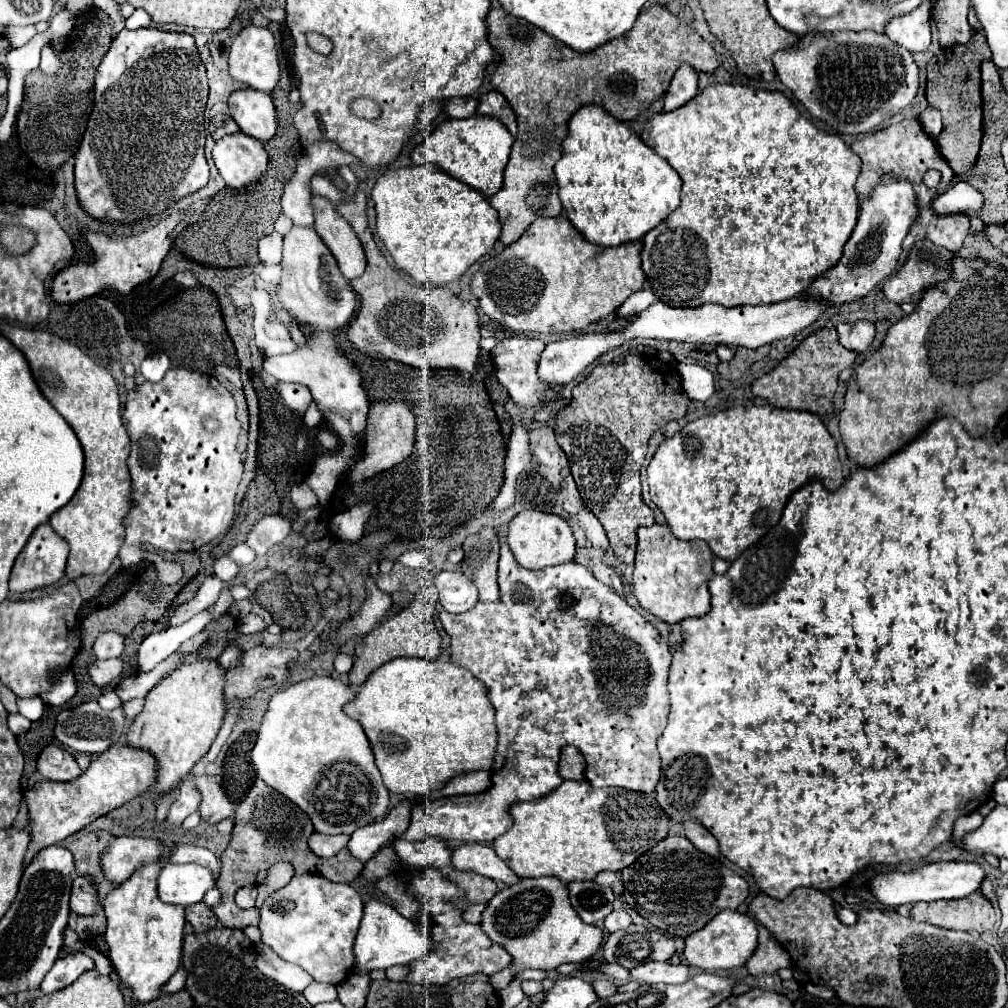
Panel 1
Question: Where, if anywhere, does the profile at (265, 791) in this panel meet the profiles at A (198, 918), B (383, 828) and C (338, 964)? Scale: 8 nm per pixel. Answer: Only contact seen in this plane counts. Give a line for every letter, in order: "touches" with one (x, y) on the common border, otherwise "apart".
A: touches (213, 915)
B: touches (354, 856)
C: touches (322, 875)

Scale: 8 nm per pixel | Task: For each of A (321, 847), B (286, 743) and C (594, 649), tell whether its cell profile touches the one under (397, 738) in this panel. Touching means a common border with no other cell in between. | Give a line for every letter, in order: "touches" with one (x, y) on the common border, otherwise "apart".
A: apart
B: touches (368, 741)
C: touches (488, 699)

